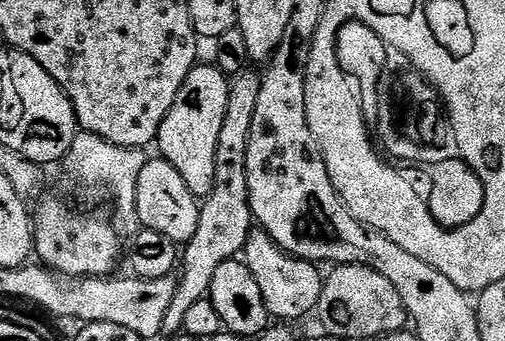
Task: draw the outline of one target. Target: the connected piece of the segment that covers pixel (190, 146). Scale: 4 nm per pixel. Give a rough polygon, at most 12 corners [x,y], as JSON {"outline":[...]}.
{"outline":[[193,67],[155,140],[187,189],[215,185],[230,80]]}

